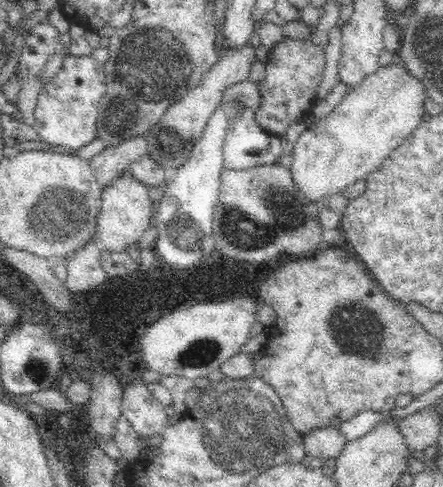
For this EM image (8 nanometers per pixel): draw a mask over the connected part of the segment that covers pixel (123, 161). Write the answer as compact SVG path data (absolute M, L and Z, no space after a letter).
M139 134L121 144L107 146L106 149L93 156L88 162L98 186L103 189L113 179L126 173L131 163L148 153L148 149L145 134Z

